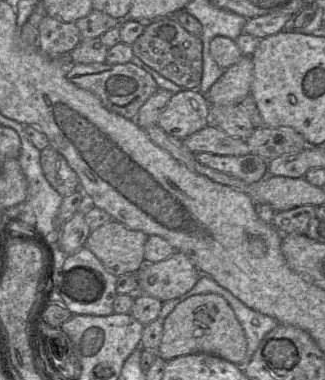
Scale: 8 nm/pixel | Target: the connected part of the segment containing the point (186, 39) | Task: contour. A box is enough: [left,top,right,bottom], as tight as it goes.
[131,16,203,89]

